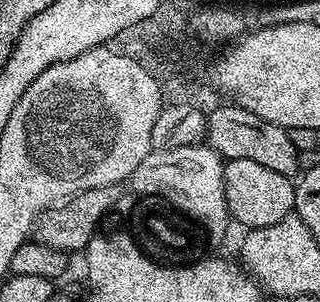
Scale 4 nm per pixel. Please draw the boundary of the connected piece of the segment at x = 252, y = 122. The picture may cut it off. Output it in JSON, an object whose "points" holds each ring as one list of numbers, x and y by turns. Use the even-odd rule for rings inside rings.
{"points":[[223,103,217,109,208,109,208,131,206,144,224,161,234,159,254,159,254,163,262,163,262,167,270,167,270,171,278,171,278,175,295,178,301,172,300,153,294,147,292,134,278,123,270,123,254,111,246,111,240,105]]}

